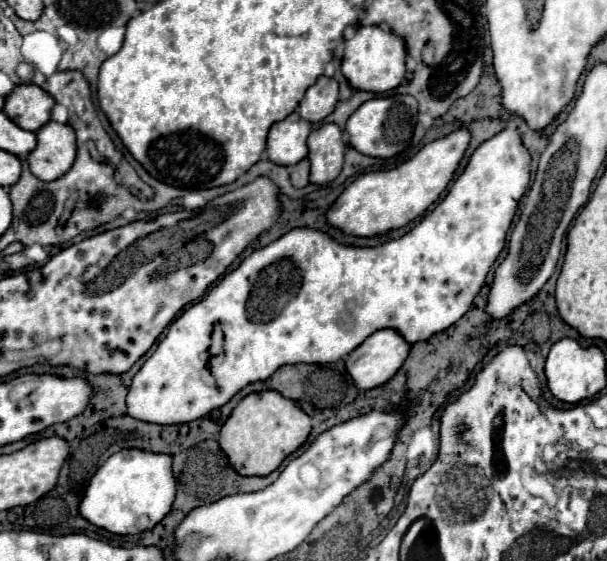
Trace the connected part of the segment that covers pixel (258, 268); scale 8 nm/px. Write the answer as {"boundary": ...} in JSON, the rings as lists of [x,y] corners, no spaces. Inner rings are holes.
{"boundary":[[[502,129],[472,153],[468,167],[454,181],[446,197],[404,237],[386,241],[378,247],[344,247],[332,241],[326,233],[292,229],[270,245],[256,249],[204,299],[190,305],[170,325],[166,337],[132,379],[126,397],[128,415],[158,425],[188,423],[222,407],[248,383],[268,379],[282,365],[336,363],[378,329],[394,329],[410,345],[448,329],[470,309],[492,263],[504,249],[506,231],[518,201],[526,193],[528,181],[530,155],[522,147],[516,129]],[[216,321],[222,331],[228,331],[228,339],[224,345],[226,353],[218,359],[218,375],[214,375],[218,385],[208,385],[202,379],[202,367],[204,371],[214,373],[214,355],[210,353],[210,347]]]}

